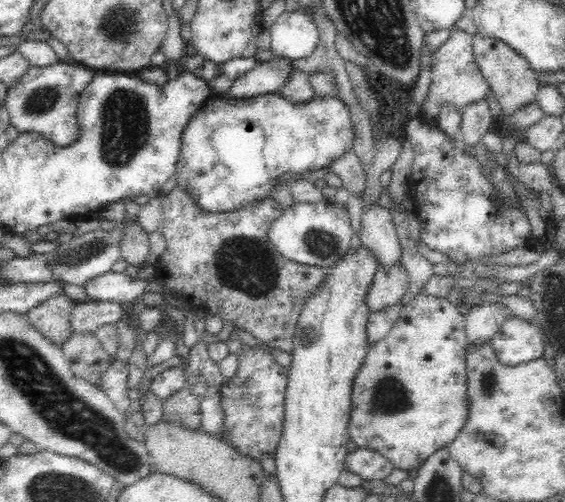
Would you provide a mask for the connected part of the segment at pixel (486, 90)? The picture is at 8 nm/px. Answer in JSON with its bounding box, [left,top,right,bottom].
[420,28,490,124]

